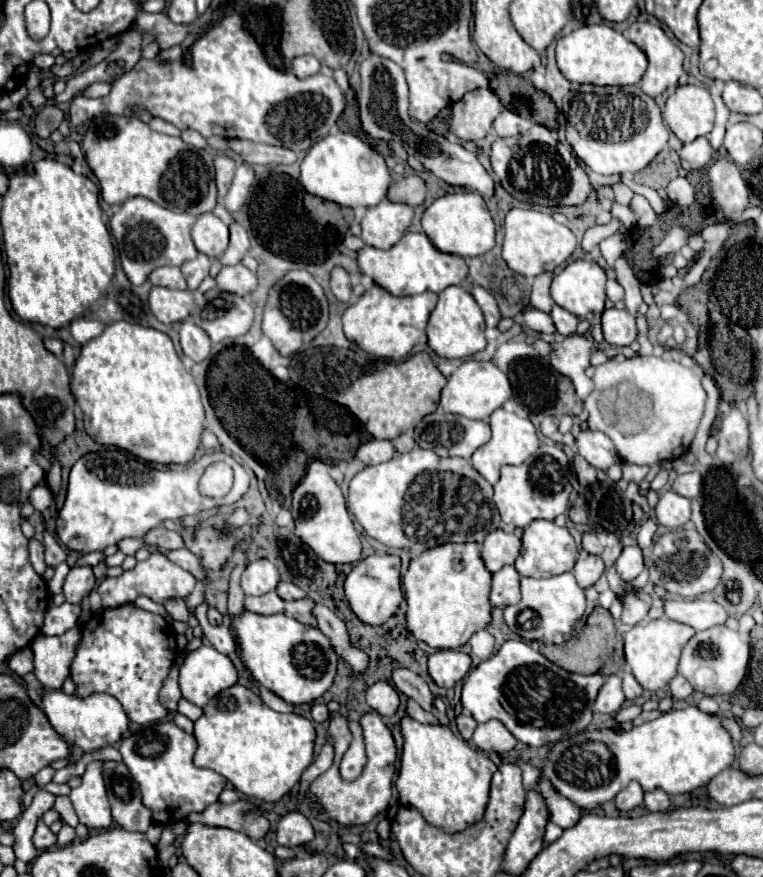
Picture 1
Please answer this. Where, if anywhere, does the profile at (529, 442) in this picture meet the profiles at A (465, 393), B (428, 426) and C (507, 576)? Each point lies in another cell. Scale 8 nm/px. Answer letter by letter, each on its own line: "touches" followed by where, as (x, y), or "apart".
A: touches (507, 411)
B: touches (483, 445)
C: apart

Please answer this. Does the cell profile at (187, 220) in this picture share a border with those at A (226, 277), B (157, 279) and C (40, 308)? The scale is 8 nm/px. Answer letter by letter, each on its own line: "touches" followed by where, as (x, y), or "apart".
A: apart
B: touches (159, 267)
C: touches (114, 244)

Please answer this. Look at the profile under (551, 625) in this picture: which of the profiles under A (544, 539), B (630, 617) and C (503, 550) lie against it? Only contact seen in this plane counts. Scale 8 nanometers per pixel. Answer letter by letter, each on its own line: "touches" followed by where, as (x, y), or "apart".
A: touches (551, 575)
B: apart
C: apart

